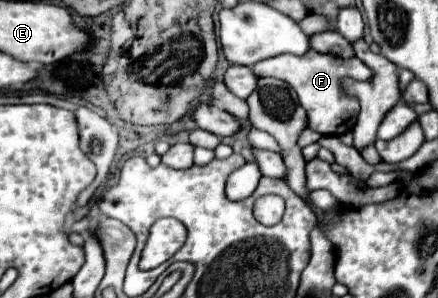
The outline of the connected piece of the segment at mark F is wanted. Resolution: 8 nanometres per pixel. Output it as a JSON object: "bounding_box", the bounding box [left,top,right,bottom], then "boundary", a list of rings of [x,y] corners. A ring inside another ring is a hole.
{"bounding_box":[252,51,372,135],"boundary":[[[306,51],[304,55],[280,55],[272,59],[264,59],[252,67],[256,77],[276,77],[286,81],[300,99],[300,105],[306,109],[308,115],[308,129],[321,135],[342,135],[352,131],[354,121],[358,117],[358,97],[352,97],[344,91],[342,79],[354,81],[368,81],[372,71],[358,61],[358,57],[342,59],[334,55],[322,55],[318,51]]]}

